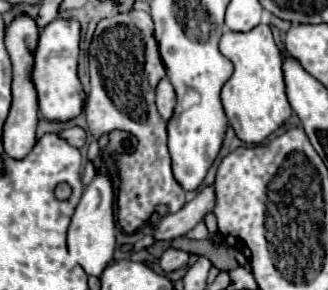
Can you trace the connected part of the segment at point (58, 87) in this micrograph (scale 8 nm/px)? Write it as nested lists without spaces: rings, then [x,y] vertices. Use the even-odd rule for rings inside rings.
[[[57,18],[47,24],[39,34],[35,48],[35,62],[31,82],[37,90],[39,112],[49,122],[67,122],[81,114],[85,92],[77,78],[77,56],[79,56],[79,22]]]

